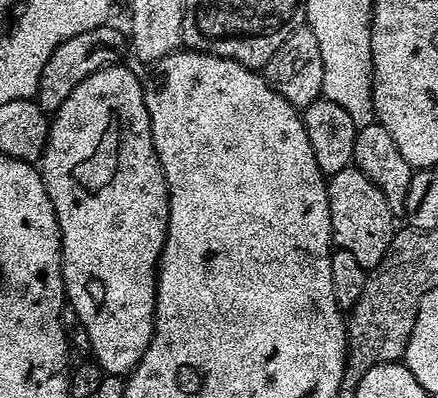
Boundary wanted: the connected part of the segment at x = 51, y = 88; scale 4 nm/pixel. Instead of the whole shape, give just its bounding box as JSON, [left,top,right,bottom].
[37,26,125,113]

